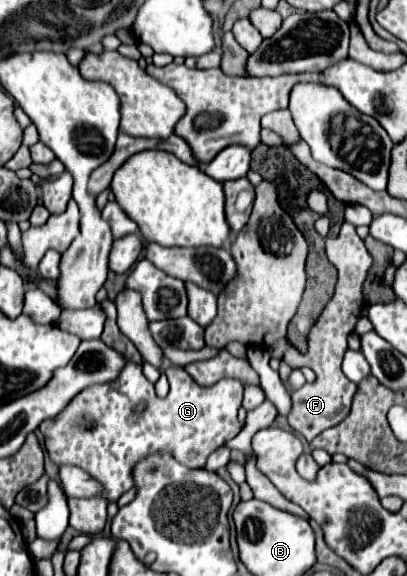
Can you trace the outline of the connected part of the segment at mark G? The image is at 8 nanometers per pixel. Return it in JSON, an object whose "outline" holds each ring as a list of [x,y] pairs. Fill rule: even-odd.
{"outline":[[[127,363],[117,381],[83,389],[65,411],[39,425],[49,459],[55,465],[77,465],[105,485],[103,497],[75,499],[69,503],[69,523],[79,533],[97,535],[103,531],[107,501],[117,501],[133,487],[133,469],[139,459],[169,451],[171,457],[183,459],[183,463],[191,467],[195,449],[217,449],[241,431],[237,411],[243,399],[243,385],[239,381],[221,379],[213,387],[199,387],[183,367],[169,367],[169,383],[169,395],[159,399],[153,385],[141,373],[141,365]],[[139,403],[147,403],[147,409],[135,411]]]}

